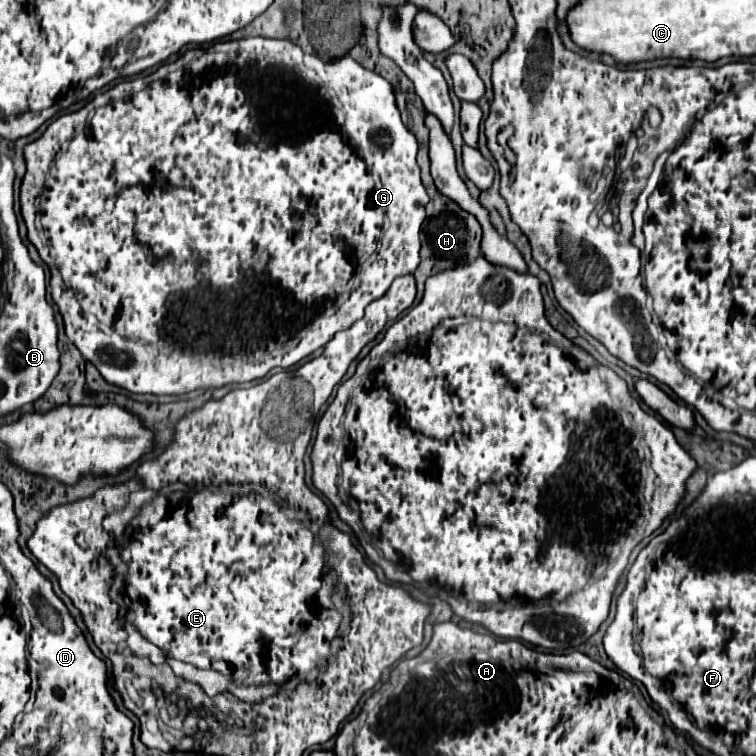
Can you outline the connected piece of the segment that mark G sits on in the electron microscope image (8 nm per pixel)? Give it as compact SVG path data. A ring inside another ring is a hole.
M242 38L242 40L228 40L228 42L218 42L212 44L208 48L196 48L196 50L188 50L186 54L182 54L176 62L172 64L164 64L160 66L154 74L148 74L144 78L136 78L130 82L120 82L114 88L94 96L92 102L88 102L82 110L74 112L74 114L66 114L62 118L58 118L56 122L52 122L48 126L48 130L34 142L30 142L24 148L24 158L26 158L26 176L22 180L22 188L20 188L20 198L24 198L24 208L28 208L26 220L30 220L30 224L26 224L28 228L28 240L32 244L36 244L38 252L42 254L42 258L48 262L50 270L52 270L52 280L50 280L50 288L52 288L52 300L58 304L60 314L64 318L64 328L66 328L66 336L68 340L72 340L78 350L82 352L82 356L86 360L90 360L98 372L104 376L106 382L116 384L128 392L136 392L136 394L184 394L190 390L208 390L208 388L220 388L224 384L232 384L232 382L252 382L252 380L260 380L264 378L272 368L292 368L296 366L300 360L312 356L316 350L324 348L326 342L330 342L334 338L336 332L346 330L348 326L352 326L358 318L362 318L364 308L374 302L376 298L382 298L388 288L392 286L392 282L404 274L414 274L414 270L420 264L420 226L426 218L424 206L428 204L430 196L420 180L420 166L416 162L416 154L418 154L418 142L416 136L402 124L400 120L400 112L396 108L394 102L394 92L388 80L384 80L382 76L378 76L376 72L364 68L362 64L358 64L356 60L352 60L350 56L338 58L334 62L324 62L318 56L306 54L302 52L300 46L292 44L290 40L270 40L270 38ZM34 200L38 200L38 210L40 210L40 226L42 226L42 234L38 230L38 226L34 224L36 216L36 204ZM356 274L356 290L352 290L352 278Z

